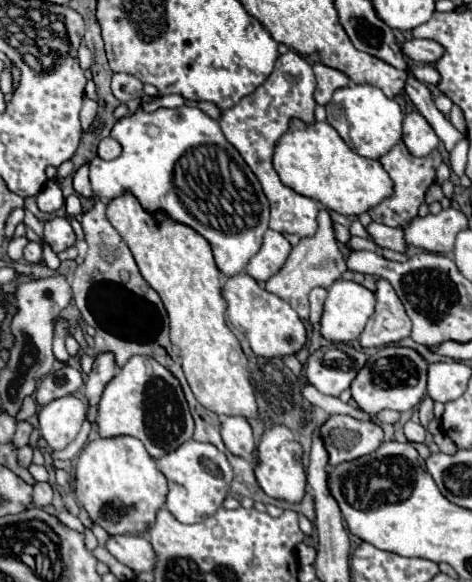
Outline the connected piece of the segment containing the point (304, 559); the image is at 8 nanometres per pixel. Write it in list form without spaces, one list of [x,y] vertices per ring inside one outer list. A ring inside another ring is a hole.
[[[301,543],[301,545],[297,547],[297,557],[299,557],[299,563],[301,563],[301,565],[311,565],[311,563],[315,561],[315,555],[317,555],[315,547],[309,547],[309,545],[305,545],[305,543]]]

